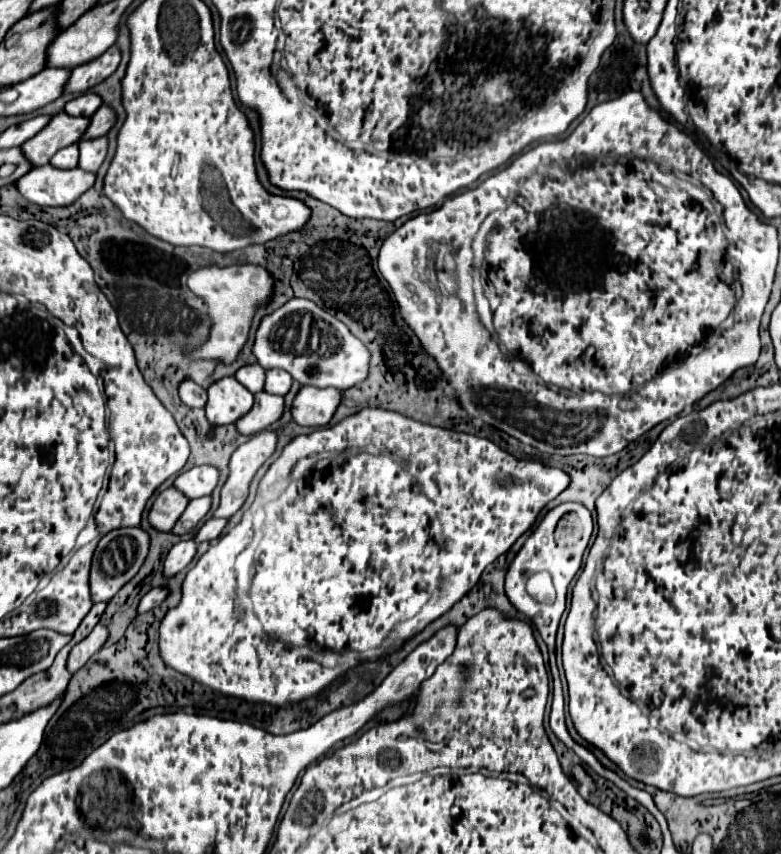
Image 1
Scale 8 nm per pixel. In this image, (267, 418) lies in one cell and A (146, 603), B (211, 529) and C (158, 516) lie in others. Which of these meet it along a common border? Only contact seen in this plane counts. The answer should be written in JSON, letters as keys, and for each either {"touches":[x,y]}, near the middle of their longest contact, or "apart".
{"A":"apart","B":"apart","C":"apart"}

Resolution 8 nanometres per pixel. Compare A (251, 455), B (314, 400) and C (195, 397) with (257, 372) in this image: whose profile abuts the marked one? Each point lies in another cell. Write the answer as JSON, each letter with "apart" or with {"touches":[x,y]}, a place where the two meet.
{"A":"apart","B":"apart","C":"apart"}

